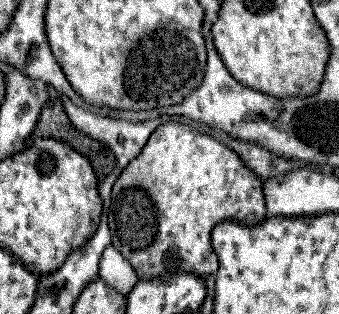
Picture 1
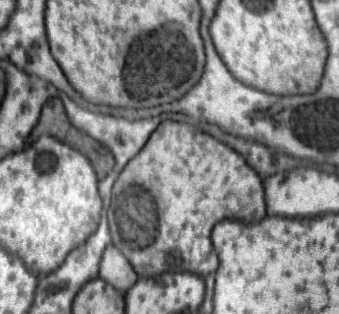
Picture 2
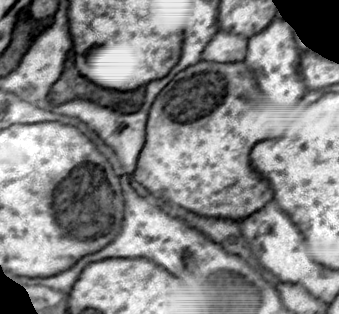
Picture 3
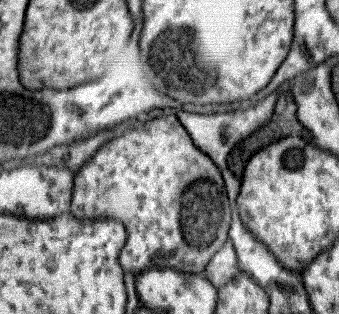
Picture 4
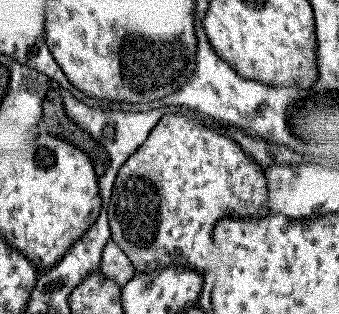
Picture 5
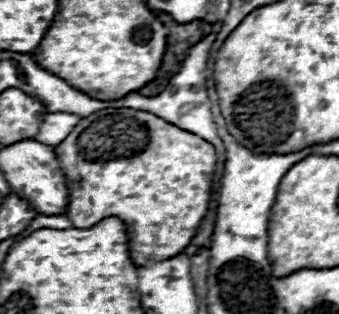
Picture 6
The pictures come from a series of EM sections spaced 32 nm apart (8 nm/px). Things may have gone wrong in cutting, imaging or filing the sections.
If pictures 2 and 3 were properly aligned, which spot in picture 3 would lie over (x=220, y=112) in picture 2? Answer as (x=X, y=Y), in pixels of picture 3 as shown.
(x=163, y=224)

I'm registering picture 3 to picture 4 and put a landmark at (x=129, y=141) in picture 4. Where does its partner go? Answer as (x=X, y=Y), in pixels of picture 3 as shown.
(x=179, y=198)

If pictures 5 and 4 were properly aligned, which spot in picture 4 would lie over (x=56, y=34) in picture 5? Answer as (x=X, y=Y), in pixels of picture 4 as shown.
(x=282, y=34)

